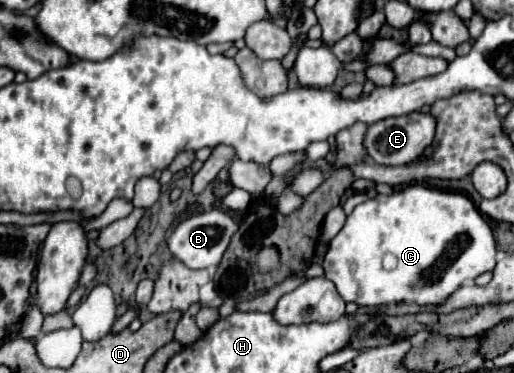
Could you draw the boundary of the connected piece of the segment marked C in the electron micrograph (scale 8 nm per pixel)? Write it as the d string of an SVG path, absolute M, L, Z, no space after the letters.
M408 185L402 191L396 191L394 195L378 195L374 199L368 199L366 203L360 203L346 219L346 225L342 227L342 231L330 241L330 249L326 253L324 259L324 271L326 277L336 285L340 297L348 303L354 301L358 305L388 305L388 303L418 303L418 305L440 305L444 303L460 285L464 279L476 279L478 275L492 271L496 267L496 243L494 243L494 235L490 225L482 219L480 211L474 207L474 203L462 195L462 193L448 193L448 191L438 191L438 189L430 189L424 185Z

